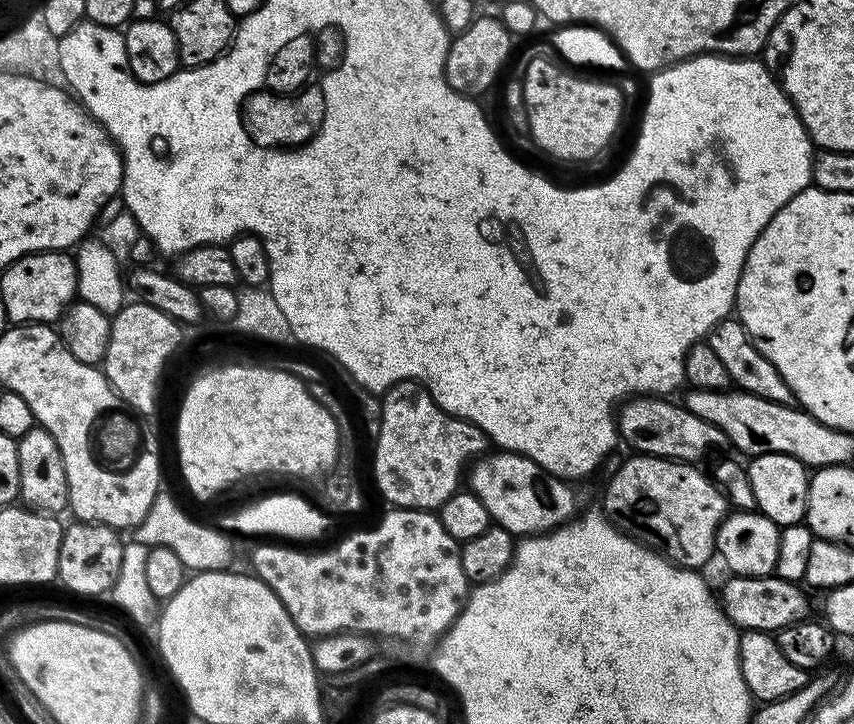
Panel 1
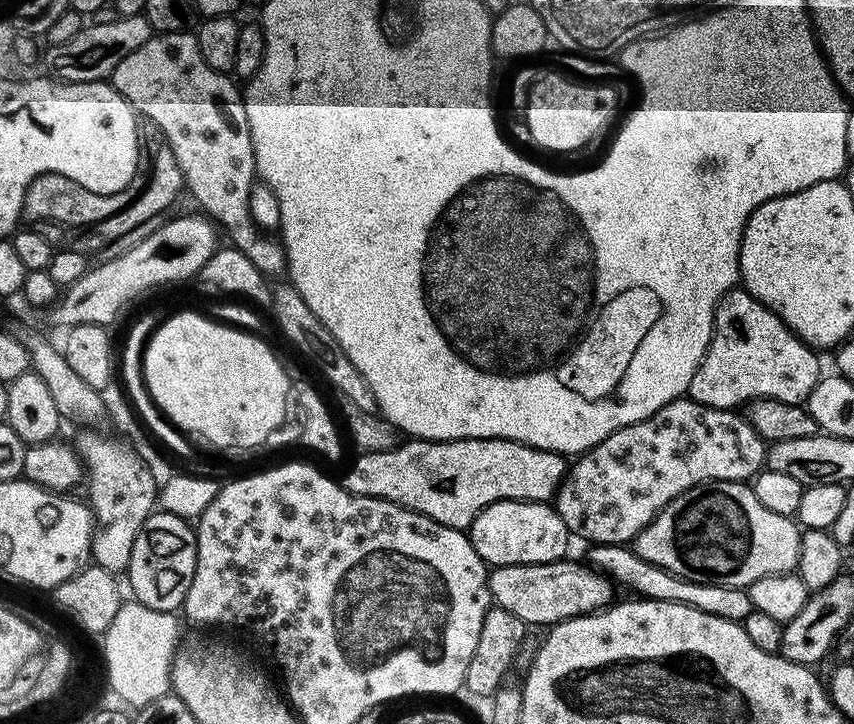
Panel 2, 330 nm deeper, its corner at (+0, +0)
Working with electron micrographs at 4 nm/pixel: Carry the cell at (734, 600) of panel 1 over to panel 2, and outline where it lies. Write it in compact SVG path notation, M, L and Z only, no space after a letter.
M565 558L554 563L497 565L489 571L488 589L493 603L512 612L528 626L552 627L572 617L588 615L609 607L615 585L604 574L585 563Z

